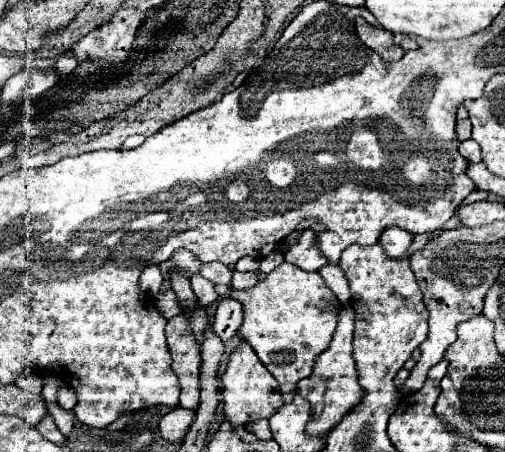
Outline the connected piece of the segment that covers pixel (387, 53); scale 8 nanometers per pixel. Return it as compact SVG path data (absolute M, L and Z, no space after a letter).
M356 18L354 24L356 24L356 34L362 40L362 44L374 50L376 54L380 54L386 62L394 62L404 56L404 50L394 44L392 32L386 32L384 28L374 28L364 18Z

